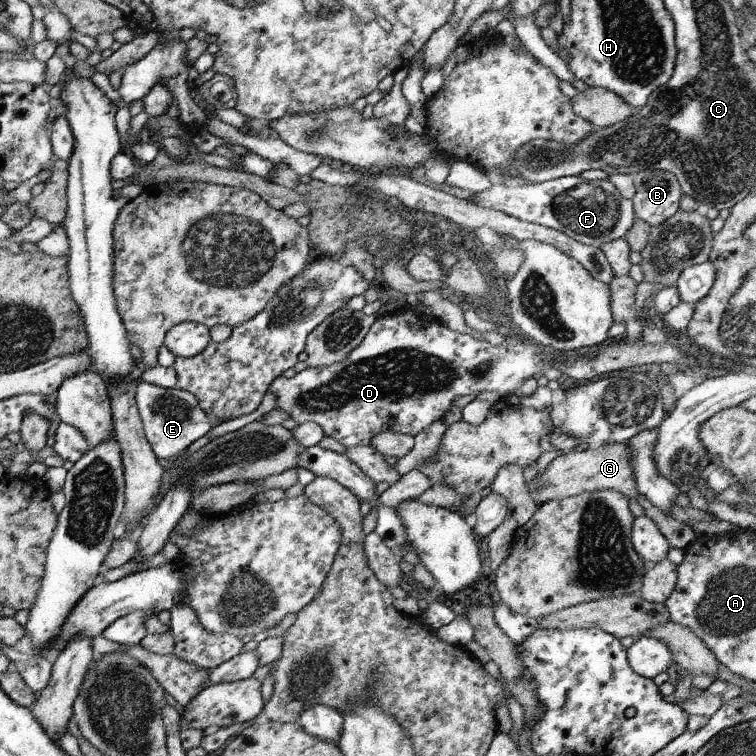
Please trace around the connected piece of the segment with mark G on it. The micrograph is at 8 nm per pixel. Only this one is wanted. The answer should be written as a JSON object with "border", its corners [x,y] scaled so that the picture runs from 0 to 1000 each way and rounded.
{"border":[[[829,585],[808,586],[795,589],[790,594],[776,593],[769,598],[755,595],[741,603],[737,602],[713,628],[708,628],[705,635],[700,636],[696,647],[708,668],[717,668],[729,660],[761,656],[770,651],[806,647],[820,651],[831,660],[837,657],[843,660],[851,675],[861,675],[862,667],[841,647],[829,589]]]}

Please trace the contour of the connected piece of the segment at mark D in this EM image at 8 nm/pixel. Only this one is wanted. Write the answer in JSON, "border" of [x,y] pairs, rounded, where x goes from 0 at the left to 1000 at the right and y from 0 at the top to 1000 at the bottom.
{"border":[[[536,407],[515,418],[499,419],[480,450],[452,478],[427,487],[406,484],[384,500],[369,496],[353,516],[364,524],[364,540],[374,542],[393,561],[406,557],[421,561],[430,578],[443,581],[458,594],[470,589],[488,589],[489,579],[501,570],[546,577],[574,556],[586,553],[586,546],[602,524],[657,517],[661,524],[671,526],[687,516],[690,503],[700,499],[709,503],[717,496],[712,492],[718,484],[731,485],[731,480],[743,475],[739,467],[690,450],[673,438],[665,438],[668,460],[655,460],[639,448],[628,450],[620,442],[598,438],[565,419],[565,414],[550,407]]]}

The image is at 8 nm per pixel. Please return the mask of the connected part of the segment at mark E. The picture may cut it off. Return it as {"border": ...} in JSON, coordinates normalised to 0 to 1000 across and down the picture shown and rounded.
{"border":[[[183,503],[177,528],[192,579],[210,611],[214,607],[217,611],[224,611],[221,606],[231,603],[234,598],[247,593],[253,585],[258,585],[282,563],[294,558],[269,545],[263,540],[261,528],[234,511],[220,515]]]}

